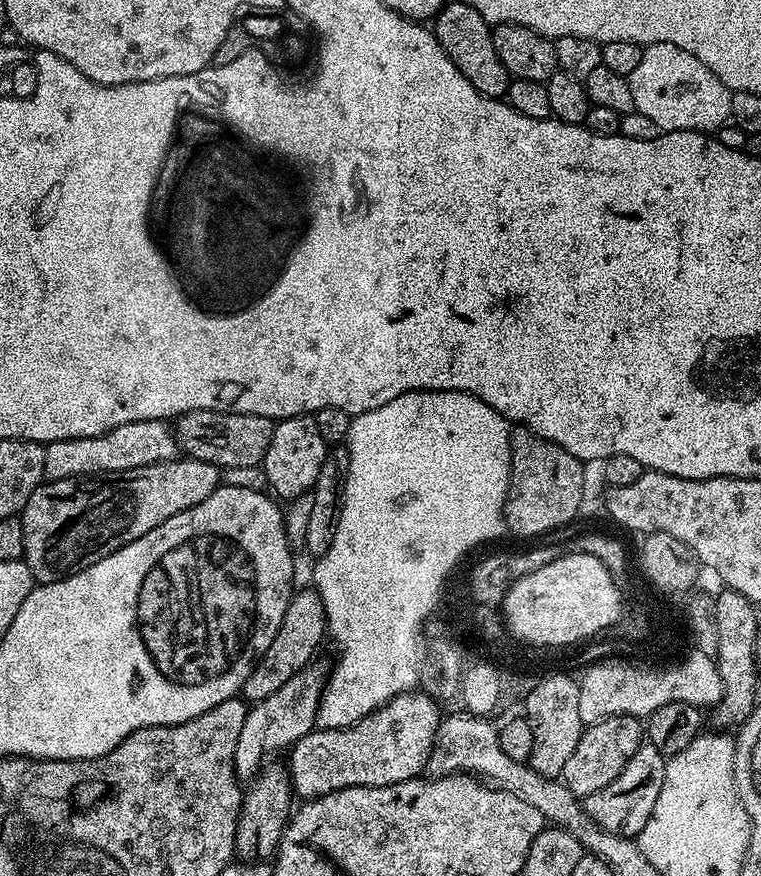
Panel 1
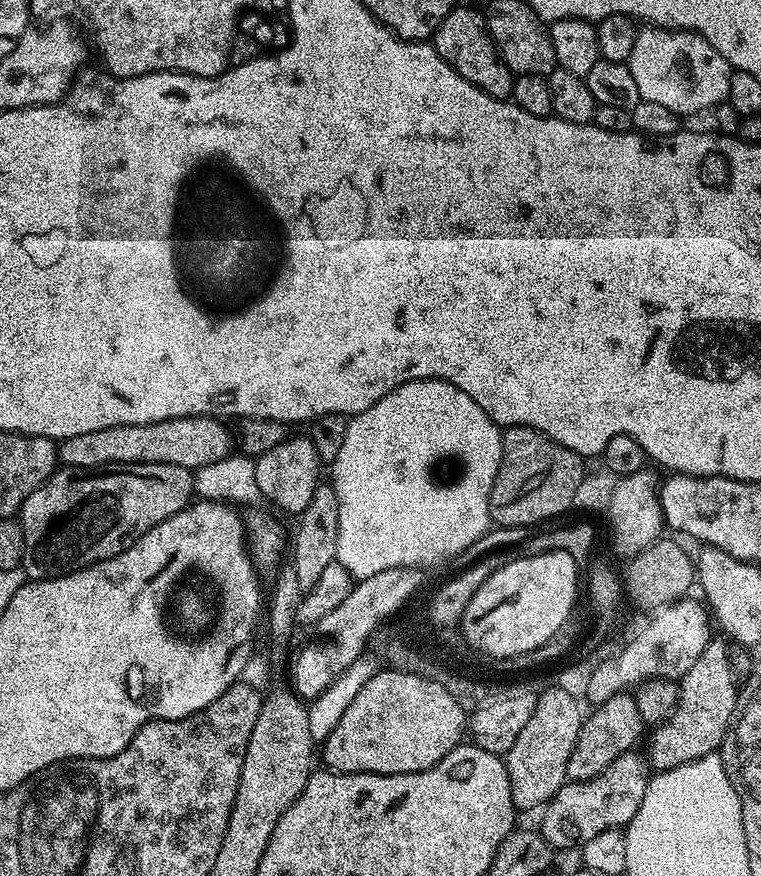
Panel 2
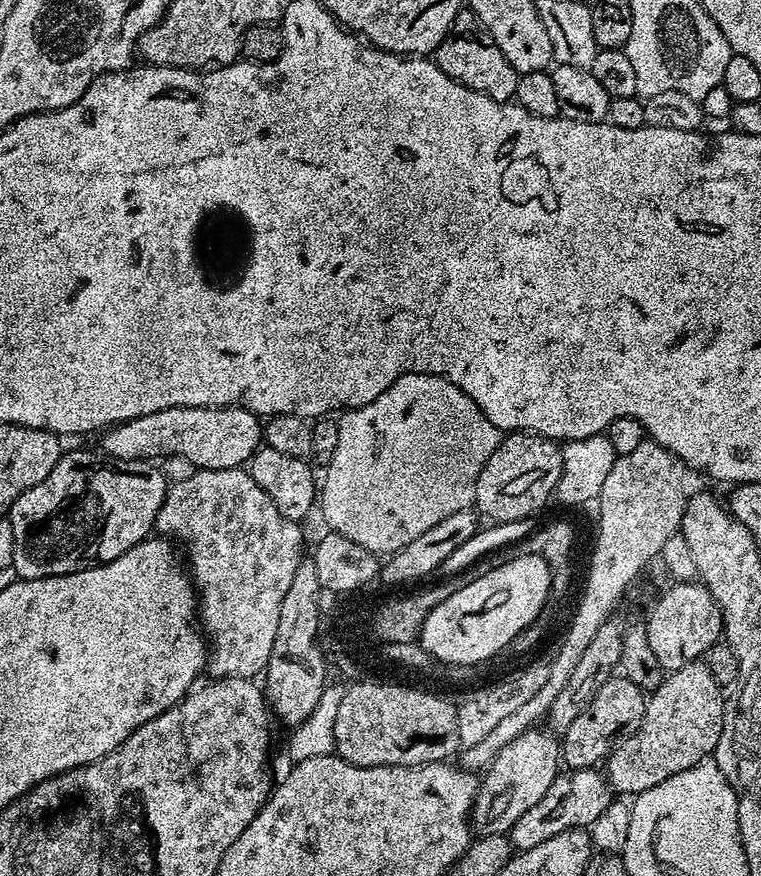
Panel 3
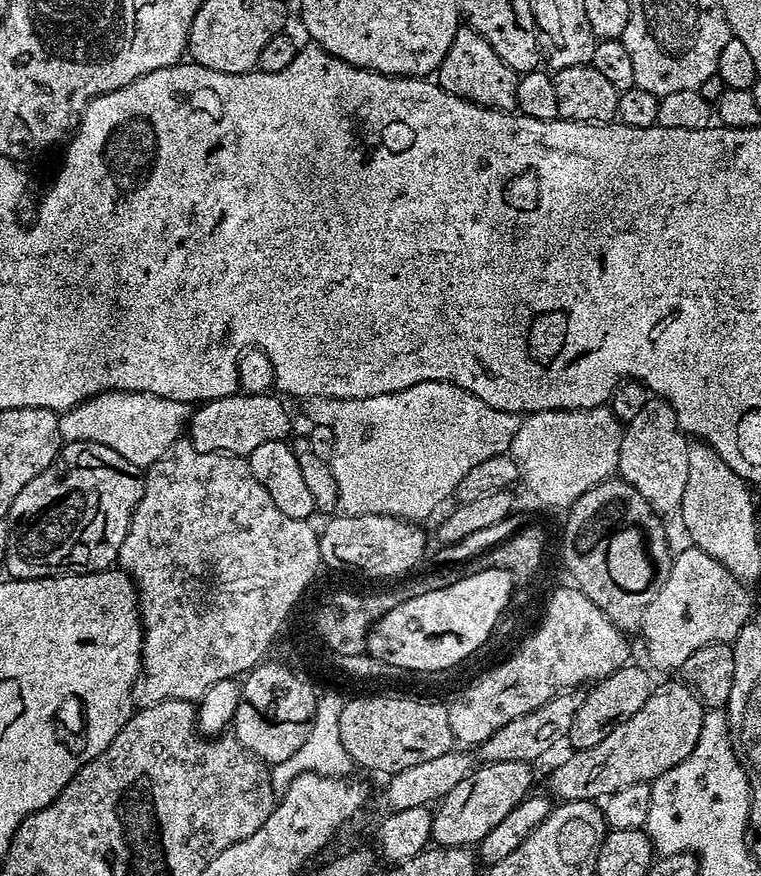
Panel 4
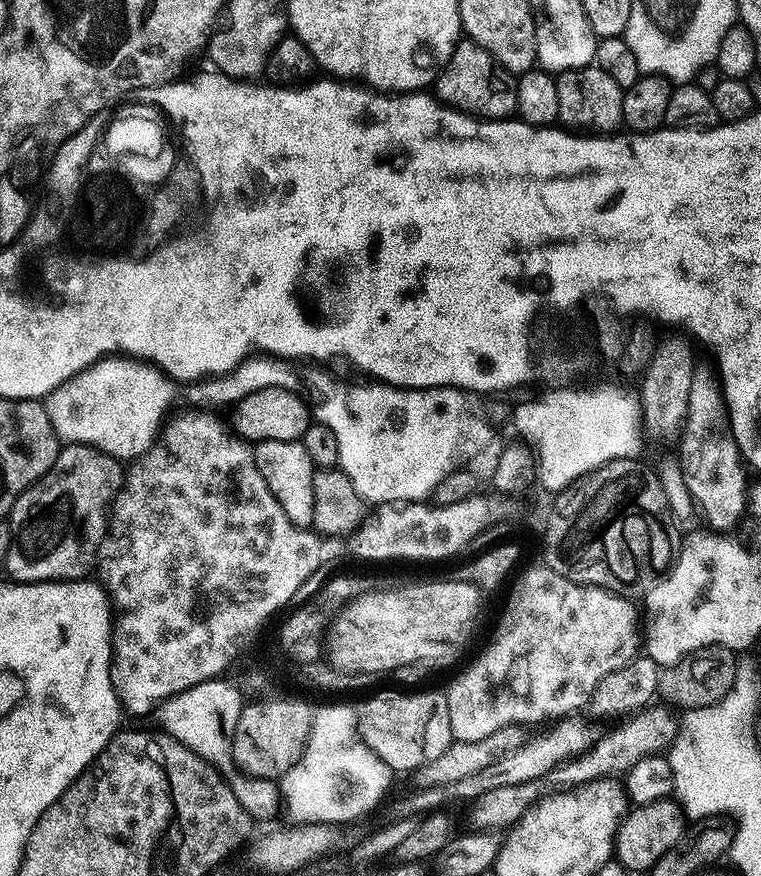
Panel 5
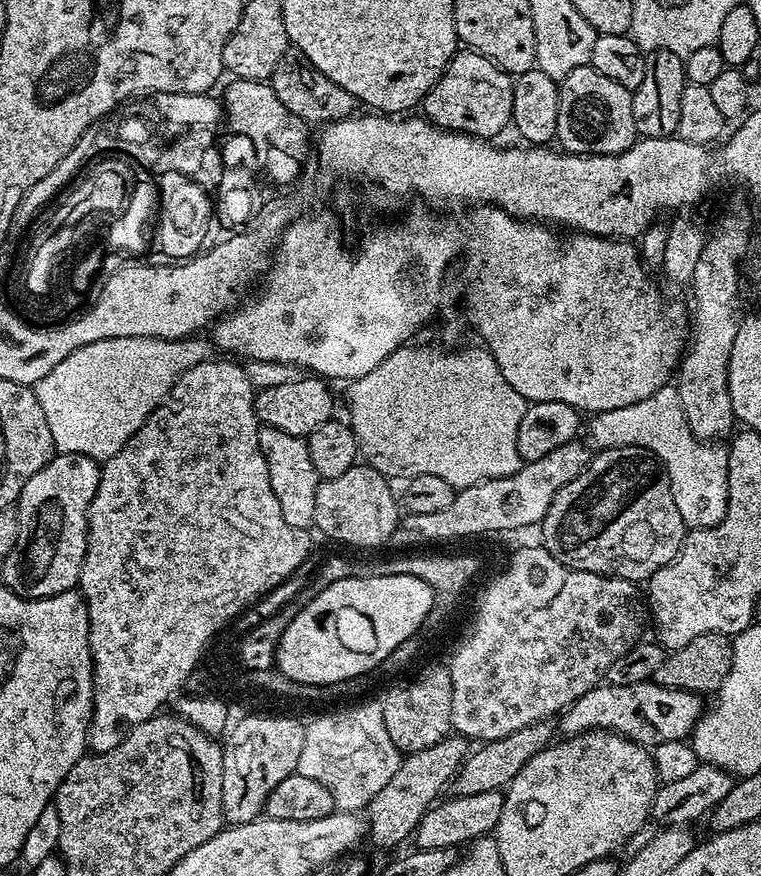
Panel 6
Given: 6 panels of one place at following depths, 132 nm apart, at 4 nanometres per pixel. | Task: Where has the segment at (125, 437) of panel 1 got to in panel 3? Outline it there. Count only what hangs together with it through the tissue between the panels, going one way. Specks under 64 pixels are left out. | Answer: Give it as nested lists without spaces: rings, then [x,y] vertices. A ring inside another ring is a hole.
[[[167,408],[142,418],[122,420],[100,438],[103,455],[114,460],[152,462],[155,456],[181,456],[189,459],[196,470],[230,470],[247,465],[262,447],[262,420],[245,408]]]

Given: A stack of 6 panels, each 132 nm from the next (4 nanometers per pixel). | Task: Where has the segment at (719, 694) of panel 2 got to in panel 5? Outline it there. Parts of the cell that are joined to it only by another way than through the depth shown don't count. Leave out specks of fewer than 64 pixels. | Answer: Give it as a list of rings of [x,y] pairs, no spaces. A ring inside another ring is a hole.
[[[650,706],[639,714],[633,715],[631,719],[629,719],[632,721],[630,721],[625,728],[618,728],[614,732],[606,735],[603,739],[602,737],[597,739],[595,745],[589,748],[588,751],[583,752],[575,759],[565,761],[561,766],[553,769],[552,772],[545,774],[540,780],[522,782],[520,785],[500,786],[496,790],[488,790],[486,794],[482,794],[476,800],[471,801],[469,808],[472,809],[468,812],[468,820],[472,824],[469,825],[477,832],[499,833],[501,830],[507,830],[511,828],[513,824],[517,824],[526,814],[526,810],[531,808],[549,789],[560,790],[565,786],[575,786],[581,782],[587,782],[593,778],[599,777],[601,774],[627,774],[642,758],[663,753],[665,749],[671,745],[672,739],[676,736],[678,720],[675,715],[672,717],[671,714],[667,712],[667,710],[669,711],[667,707],[664,707],[665,709],[656,707],[657,706]]]

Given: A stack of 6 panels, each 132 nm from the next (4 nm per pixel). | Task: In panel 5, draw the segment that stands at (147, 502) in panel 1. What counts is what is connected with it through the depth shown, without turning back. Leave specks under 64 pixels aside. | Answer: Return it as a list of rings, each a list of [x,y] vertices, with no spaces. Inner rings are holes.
[[[64,444],[54,466],[16,499],[10,513],[12,541],[6,561],[7,575],[13,581],[40,584],[43,580],[83,580],[97,567],[100,543],[104,540],[109,513],[106,509],[115,500],[124,484],[125,465],[89,444]]]

